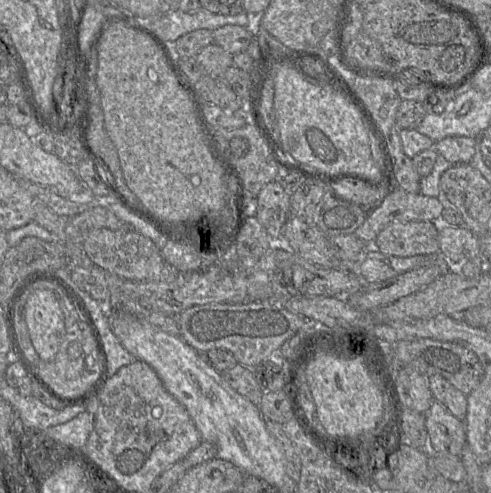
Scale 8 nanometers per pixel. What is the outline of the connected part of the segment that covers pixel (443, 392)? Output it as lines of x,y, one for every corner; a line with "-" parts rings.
439,374
428,377
428,383
434,400
446,407
457,419
465,421
467,396

